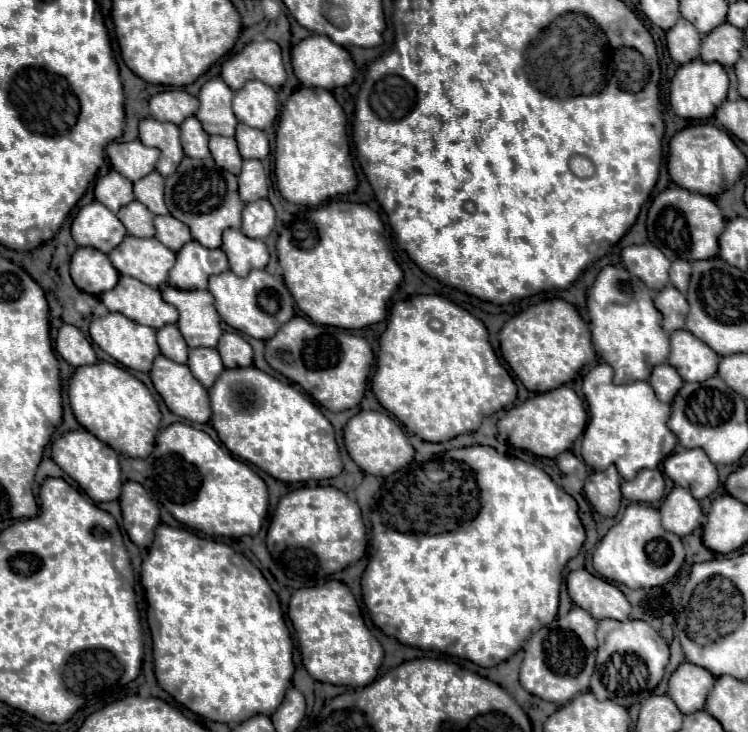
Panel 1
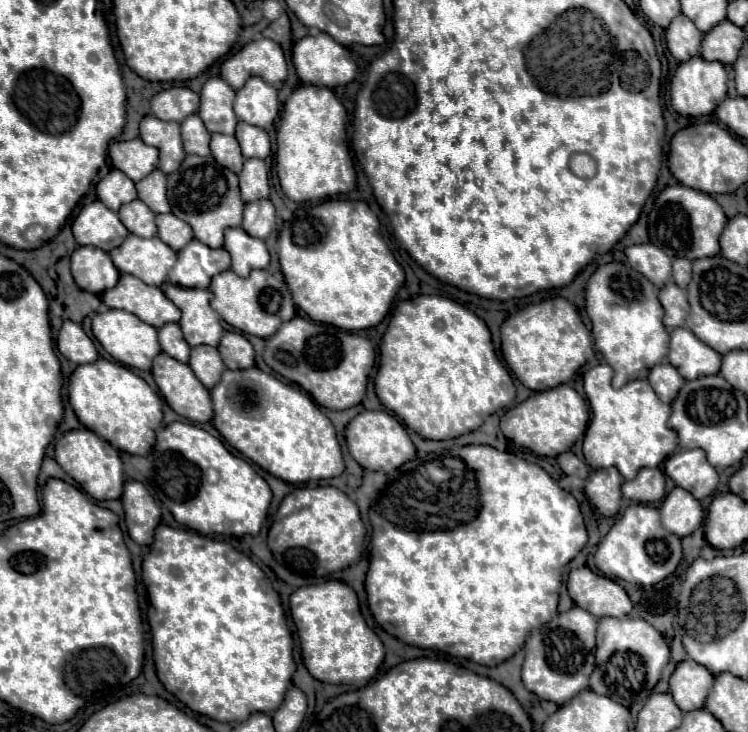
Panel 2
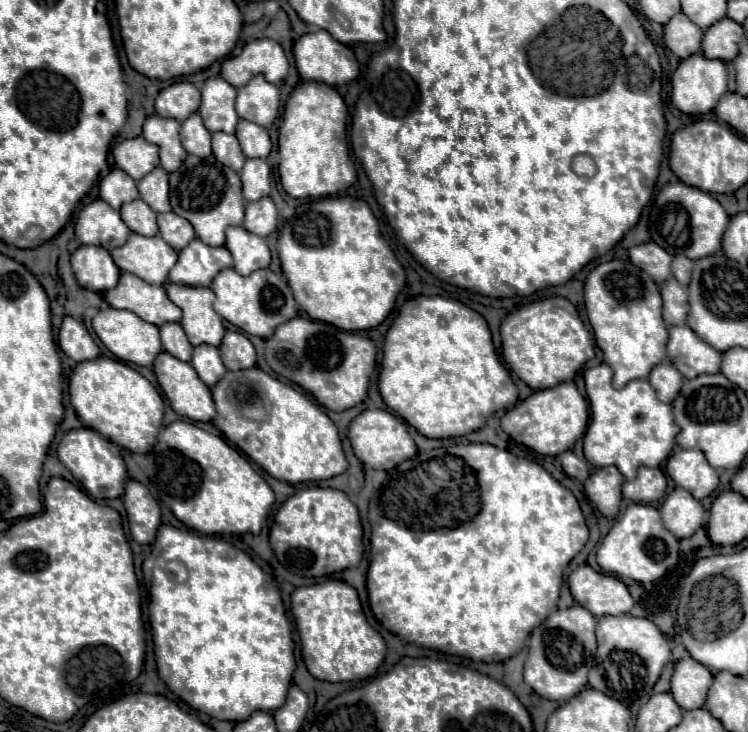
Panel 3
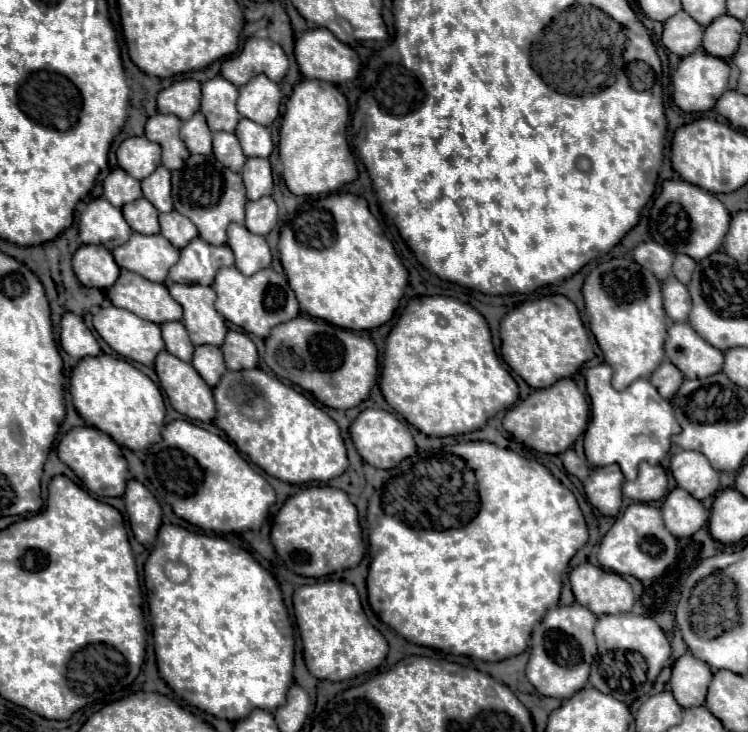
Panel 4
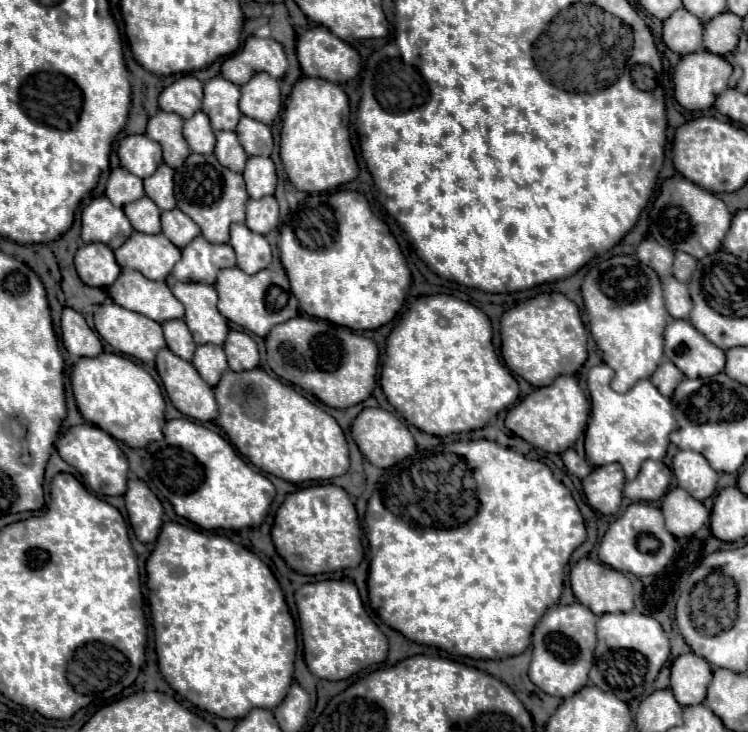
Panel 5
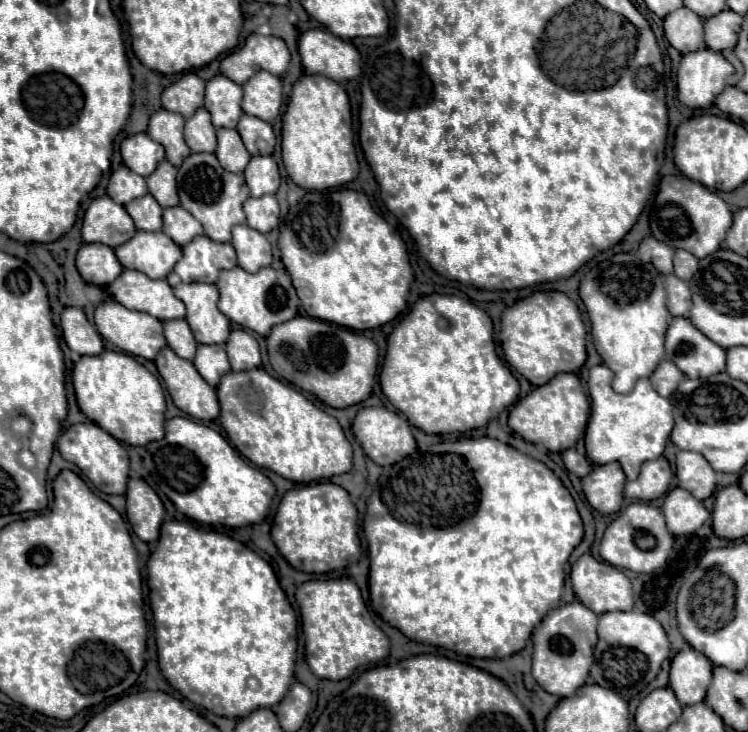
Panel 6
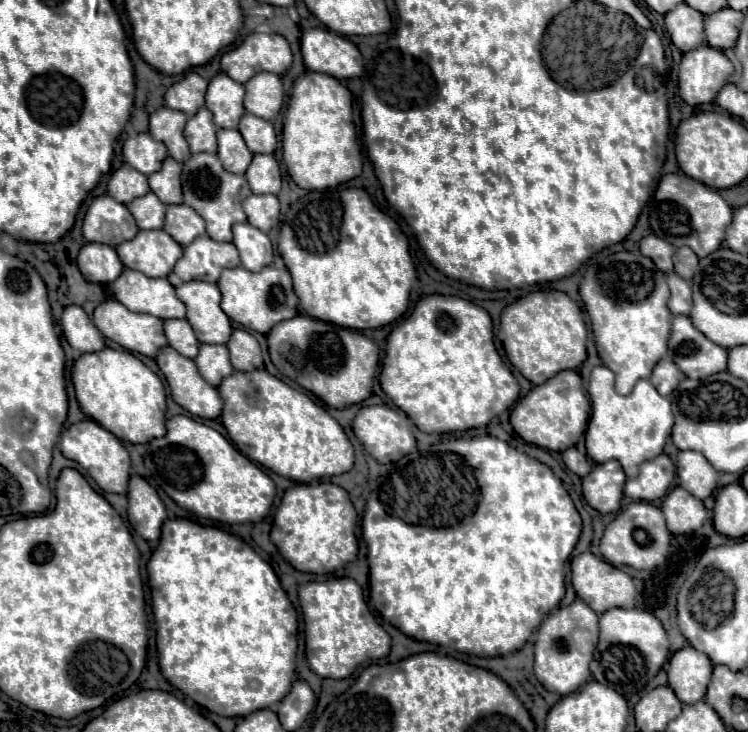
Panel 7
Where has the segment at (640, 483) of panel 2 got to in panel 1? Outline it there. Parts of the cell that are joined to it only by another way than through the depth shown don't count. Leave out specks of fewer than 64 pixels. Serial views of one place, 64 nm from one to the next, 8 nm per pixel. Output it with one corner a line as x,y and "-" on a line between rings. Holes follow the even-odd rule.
640,470
632,482
622,484
622,496
632,502
658,502
664,496
664,476
660,470

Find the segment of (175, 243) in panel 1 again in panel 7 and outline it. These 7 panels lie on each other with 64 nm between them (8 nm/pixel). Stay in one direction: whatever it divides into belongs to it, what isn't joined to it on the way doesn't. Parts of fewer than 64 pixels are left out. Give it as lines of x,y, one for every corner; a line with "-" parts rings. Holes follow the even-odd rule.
186,204
167,206
164,230
180,246
188,246
196,236
206,234
204,220
200,220
200,216
196,216
196,212
192,212
192,208
188,208

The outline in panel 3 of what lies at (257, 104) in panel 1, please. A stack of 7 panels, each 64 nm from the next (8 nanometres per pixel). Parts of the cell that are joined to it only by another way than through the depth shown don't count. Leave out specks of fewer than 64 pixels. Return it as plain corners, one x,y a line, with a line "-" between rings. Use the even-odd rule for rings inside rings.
254,76
246,86
238,90
236,114
248,122
270,128
280,108
280,92
264,76

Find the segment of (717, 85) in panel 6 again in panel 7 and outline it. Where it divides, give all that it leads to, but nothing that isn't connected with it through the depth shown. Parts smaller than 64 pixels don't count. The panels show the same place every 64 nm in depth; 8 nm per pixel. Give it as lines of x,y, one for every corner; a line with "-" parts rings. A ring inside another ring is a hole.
700,46
686,52
678,72
680,98
690,106
708,104
716,98
732,72
732,62
716,48

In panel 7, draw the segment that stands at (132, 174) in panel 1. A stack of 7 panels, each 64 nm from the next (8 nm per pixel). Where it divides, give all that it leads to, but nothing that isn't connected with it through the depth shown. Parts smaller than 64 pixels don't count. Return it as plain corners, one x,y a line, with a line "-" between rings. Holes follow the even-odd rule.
142,132
142,134
130,136
124,142
122,154
132,168
142,172
144,176
150,176
152,172
160,170
160,164
166,158
166,148
164,144
154,140
148,132

